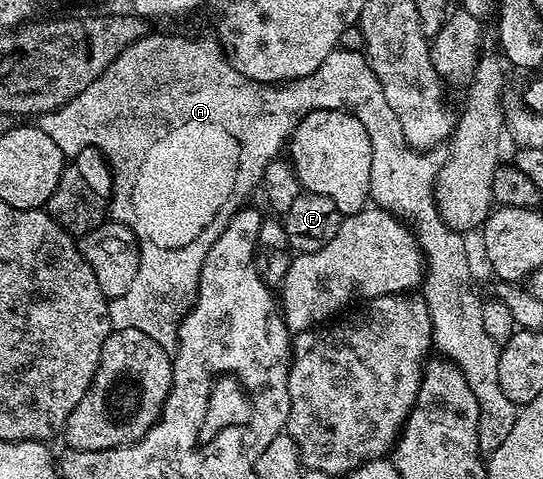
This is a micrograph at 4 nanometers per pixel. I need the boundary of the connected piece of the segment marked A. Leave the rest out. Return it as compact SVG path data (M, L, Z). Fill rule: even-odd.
M148 32L144 38L129 44L129 48L121 51L117 56L117 60L113 60L113 64L109 64L109 68L105 68L105 72L101 72L101 76L97 76L97 80L93 80L93 84L89 84L89 88L85 88L85 92L73 96L73 100L69 100L64 106L57 108L51 114L38 115L37 124L43 129L45 136L51 137L53 144L57 144L57 148L61 148L64 156L71 156L71 154L77 153L79 146L96 146L107 157L107 162L111 165L111 174L115 177L115 183L112 184L111 190L109 189L110 217L114 221L129 227L136 238L139 239L137 276L133 276L133 284L129 288L129 292L125 292L125 296L117 296L110 299L107 307L109 320L114 329L137 328L137 332L145 332L145 336L157 340L157 344L161 344L163 350L171 352L179 345L179 325L183 323L183 317L195 305L195 297L199 294L201 264L205 264L205 256L209 256L209 248L213 248L213 240L217 240L217 236L221 236L221 232L225 232L225 224L229 224L229 220L239 210L243 209L245 203L250 199L247 197L250 196L251 189L254 186L256 189L262 183L264 168L272 160L280 157L282 150L279 149L282 146L284 149L288 145L291 135L295 132L295 127L299 125L299 119L305 114L310 114L312 110L341 110L346 108L355 115L357 120L361 120L361 124L365 124L365 132L371 130L369 144L375 142L375 194L370 197L370 201L383 210L387 210L390 214L394 214L396 218L403 219L411 233L419 241L419 249L422 250L426 262L425 277L421 283L421 297L427 302L429 316L432 317L431 341L434 349L442 357L452 362L457 368L461 368L466 383L469 384L469 388L473 388L473 396L477 396L477 408L479 409L479 423L477 424L479 453L489 456L497 448L501 448L501 444L505 444L505 439L509 437L509 431L511 431L515 423L517 407L511 403L509 396L505 396L505 392L501 392L501 380L497 380L497 360L499 359L500 347L497 342L495 346L490 332L487 331L487 322L483 319L483 306L479 303L479 298L475 295L474 288L471 287L471 262L467 259L467 242L463 239L466 237L460 231L449 228L445 224L445 220L441 220L439 209L435 207L435 181L439 175L440 159L438 157L435 159L434 153L416 150L403 139L402 128L398 124L398 118L394 115L393 109L389 108L389 104L384 100L381 84L378 83L377 76L374 75L373 71L367 74L370 64L367 63L366 66L363 66L363 63L367 61L366 58L359 62L362 56L364 55L357 50L336 48L329 56L325 56L323 69L315 74L298 78L297 81L286 84L268 84L265 82L254 82L245 76L241 76L241 72L237 72L237 68L233 68L233 64L229 64L229 60L223 55L223 50L214 37L182 38L179 34Z

